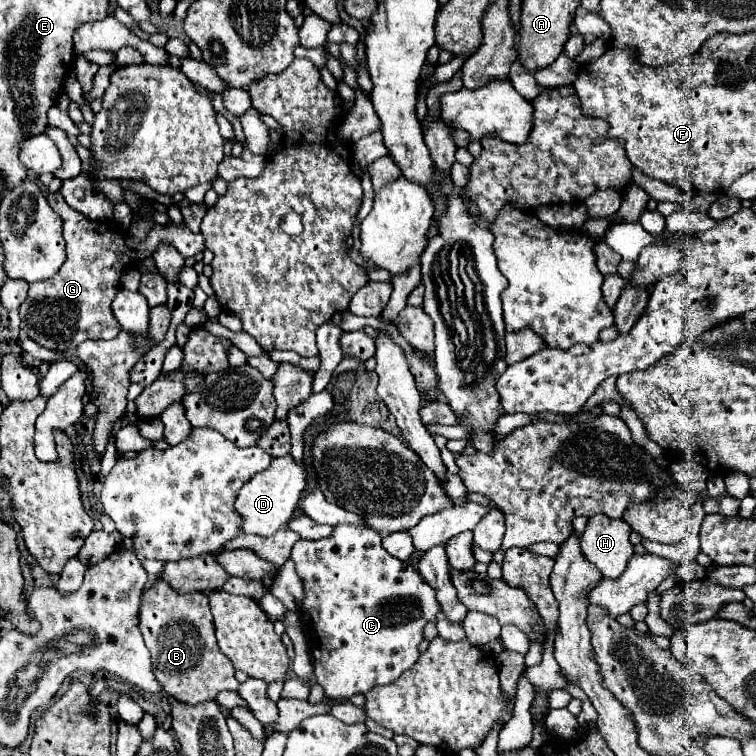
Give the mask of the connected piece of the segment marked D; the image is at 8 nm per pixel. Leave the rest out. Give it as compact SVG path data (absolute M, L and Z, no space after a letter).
M283 456L283 458L275 458L269 466L269 470L263 470L259 474L255 474L241 490L239 496L235 500L235 510L241 516L241 532L243 534L257 534L257 536L271 536L275 534L279 528L283 528L295 508L297 502L301 500L301 494L305 492L305 478L307 478L307 470L303 462L295 462L291 456Z

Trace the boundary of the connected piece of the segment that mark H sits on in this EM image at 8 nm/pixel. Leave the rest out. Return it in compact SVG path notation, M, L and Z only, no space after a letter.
M595 514L587 520L587 528L581 536L581 552L593 566L597 566L603 578L617 578L633 556L629 534L631 528L623 520Z

